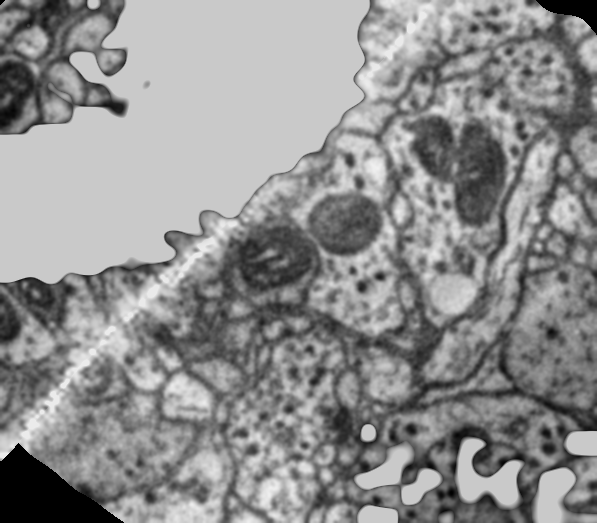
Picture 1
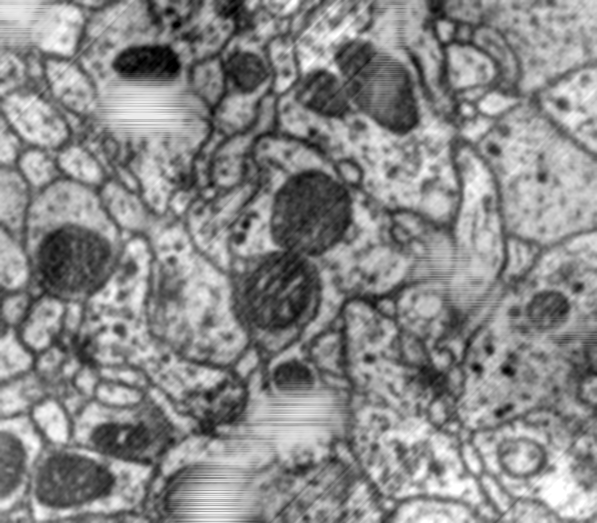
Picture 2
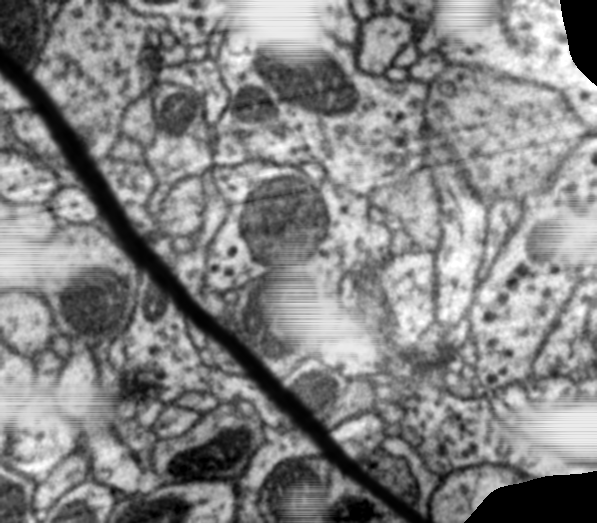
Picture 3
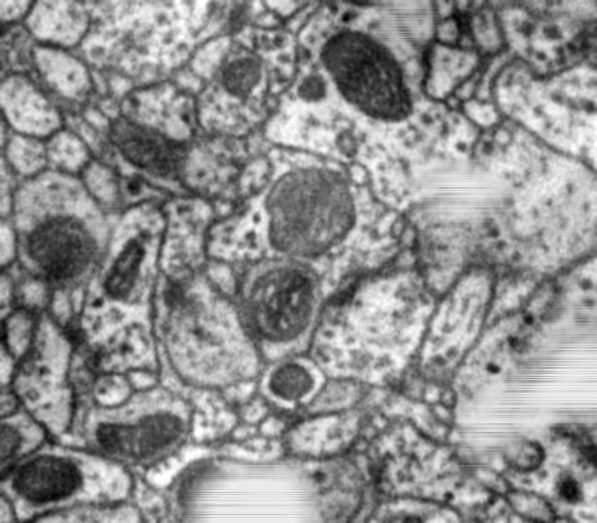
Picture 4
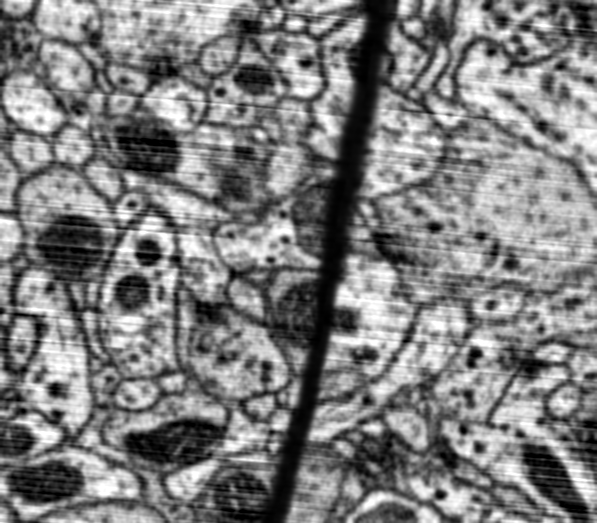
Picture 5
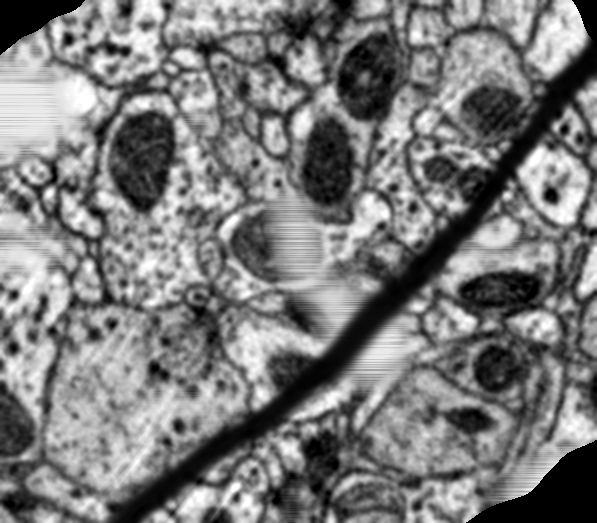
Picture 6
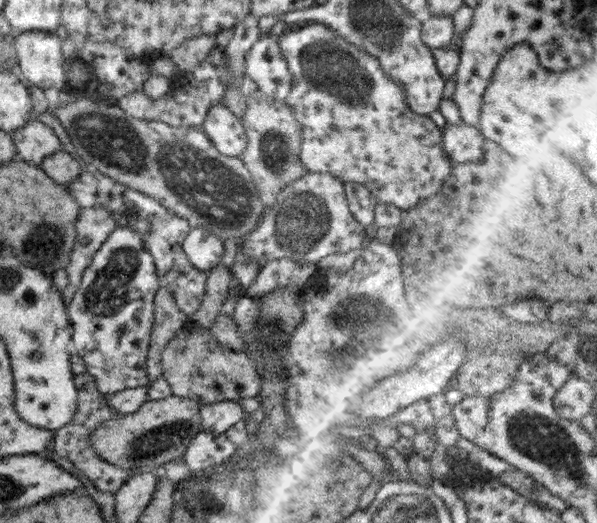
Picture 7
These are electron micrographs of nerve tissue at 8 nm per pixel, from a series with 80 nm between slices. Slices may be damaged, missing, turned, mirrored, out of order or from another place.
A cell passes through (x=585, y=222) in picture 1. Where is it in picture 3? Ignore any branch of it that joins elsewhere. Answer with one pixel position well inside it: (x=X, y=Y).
(x=381, y=38)

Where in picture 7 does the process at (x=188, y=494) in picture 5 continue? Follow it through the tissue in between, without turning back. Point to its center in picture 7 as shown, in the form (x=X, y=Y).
(x=131, y=500)

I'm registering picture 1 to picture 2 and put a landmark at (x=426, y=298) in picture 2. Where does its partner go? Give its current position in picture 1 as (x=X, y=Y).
(x=384, y=360)

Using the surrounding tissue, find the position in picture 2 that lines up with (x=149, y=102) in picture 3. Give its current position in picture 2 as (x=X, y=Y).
(x=221, y=55)

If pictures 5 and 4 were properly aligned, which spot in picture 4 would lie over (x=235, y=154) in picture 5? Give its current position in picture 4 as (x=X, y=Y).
(x=222, y=151)

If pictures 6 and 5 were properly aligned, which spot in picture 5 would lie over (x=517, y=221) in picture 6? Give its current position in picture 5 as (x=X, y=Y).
(x=120, y=393)

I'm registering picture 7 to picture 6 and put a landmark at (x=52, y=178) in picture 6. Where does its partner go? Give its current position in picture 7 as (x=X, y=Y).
(x=428, y=40)

